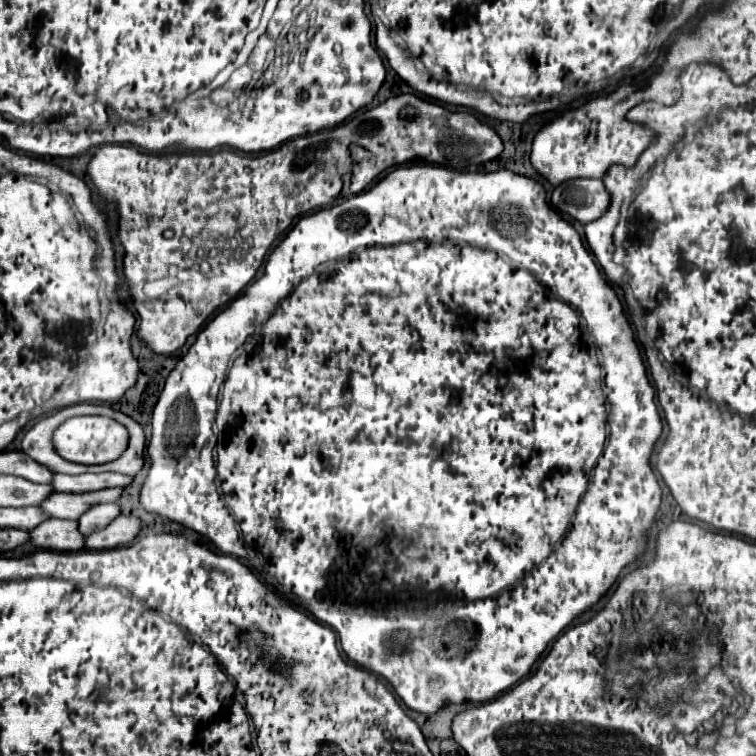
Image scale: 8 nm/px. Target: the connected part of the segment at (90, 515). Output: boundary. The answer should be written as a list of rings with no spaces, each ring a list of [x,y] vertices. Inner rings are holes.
[[[116,503],[94,505],[80,517],[80,531],[86,535],[86,533],[92,533],[94,529],[102,529],[110,521],[114,521],[114,517],[118,517],[118,515],[120,515],[120,505],[116,505]]]

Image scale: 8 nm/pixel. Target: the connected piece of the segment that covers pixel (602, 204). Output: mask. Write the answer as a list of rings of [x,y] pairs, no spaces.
[[[574,179],[558,185],[550,201],[558,211],[586,225],[606,213],[610,207],[610,193],[602,179]]]

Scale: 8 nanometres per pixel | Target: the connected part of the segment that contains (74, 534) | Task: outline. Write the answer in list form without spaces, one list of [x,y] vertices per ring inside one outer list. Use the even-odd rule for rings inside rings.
[[[48,519],[36,529],[30,531],[32,543],[36,547],[44,549],[54,549],[54,551],[64,551],[64,553],[74,553],[86,549],[86,537],[78,533],[78,521],[68,521],[68,519]]]

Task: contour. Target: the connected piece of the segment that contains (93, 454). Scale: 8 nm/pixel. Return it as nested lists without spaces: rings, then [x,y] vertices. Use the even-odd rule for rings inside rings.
[[[72,417],[54,431],[56,451],[68,461],[84,465],[114,461],[120,457],[120,453],[126,451],[126,445],[128,445],[126,427],[110,417]],[[100,447],[104,447],[104,453],[100,453]]]

